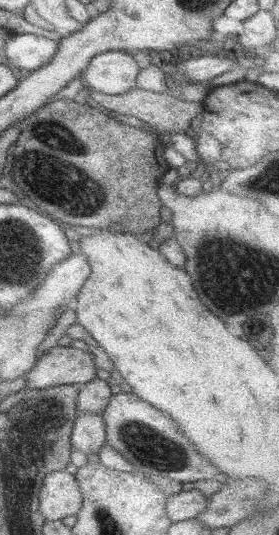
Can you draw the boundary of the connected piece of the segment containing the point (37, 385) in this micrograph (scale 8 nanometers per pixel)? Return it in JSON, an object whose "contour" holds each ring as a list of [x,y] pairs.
{"contour":[[[53,346],[41,355],[31,371],[23,377],[26,379],[24,388],[44,389],[56,385],[84,384],[96,379],[96,366],[91,352],[83,351],[73,346]]]}

